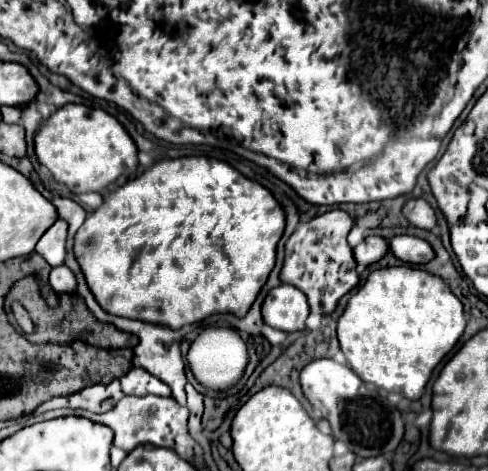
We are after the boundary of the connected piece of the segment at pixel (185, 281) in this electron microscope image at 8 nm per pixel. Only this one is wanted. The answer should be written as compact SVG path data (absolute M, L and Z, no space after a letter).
M187 156L187 158L175 158L175 160L167 158L161 162L155 162L135 180L129 180L127 184L123 184L117 192L111 192L105 196L103 206L97 208L93 214L89 214L83 226L79 228L79 232L75 234L75 258L79 260L81 270L87 276L87 284L91 284L91 292L95 294L103 310L115 316L127 316L133 320L143 320L143 322L151 322L151 324L177 330L189 324L197 324L211 314L227 312L237 318L243 318L249 306L255 302L261 288L265 286L271 270L275 268L277 242L281 240L283 232L285 232L285 212L281 204L273 198L273 194L259 182L245 178L241 172L237 172L227 162L217 160L217 158L207 158L207 156Z

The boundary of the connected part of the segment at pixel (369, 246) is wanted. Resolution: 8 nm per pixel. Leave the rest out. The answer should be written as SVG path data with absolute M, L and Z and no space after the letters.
M369 236L357 248L353 248L353 252L357 252L359 264L369 266L369 264L379 262L389 252L389 242L381 236Z

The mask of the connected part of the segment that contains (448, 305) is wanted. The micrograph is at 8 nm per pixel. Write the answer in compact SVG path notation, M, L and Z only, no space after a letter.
M393 266L371 272L367 282L349 298L337 324L337 336L349 366L363 382L375 384L387 392L399 392L409 400L419 400L433 368L453 350L465 324L463 304L439 276L409 266Z

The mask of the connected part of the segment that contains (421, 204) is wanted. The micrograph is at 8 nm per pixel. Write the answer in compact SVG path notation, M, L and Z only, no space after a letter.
M413 198L407 200L403 206L403 216L417 228L425 228L431 230L435 226L435 212L433 208L423 200L423 198Z

